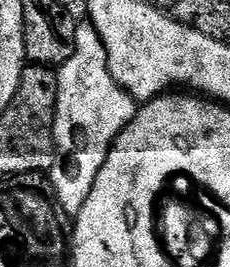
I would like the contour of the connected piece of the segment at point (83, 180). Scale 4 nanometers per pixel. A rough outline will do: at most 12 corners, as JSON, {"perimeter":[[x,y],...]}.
{"perimeter":[[77,25],[57,69],[48,179],[74,218],[136,102]]}

